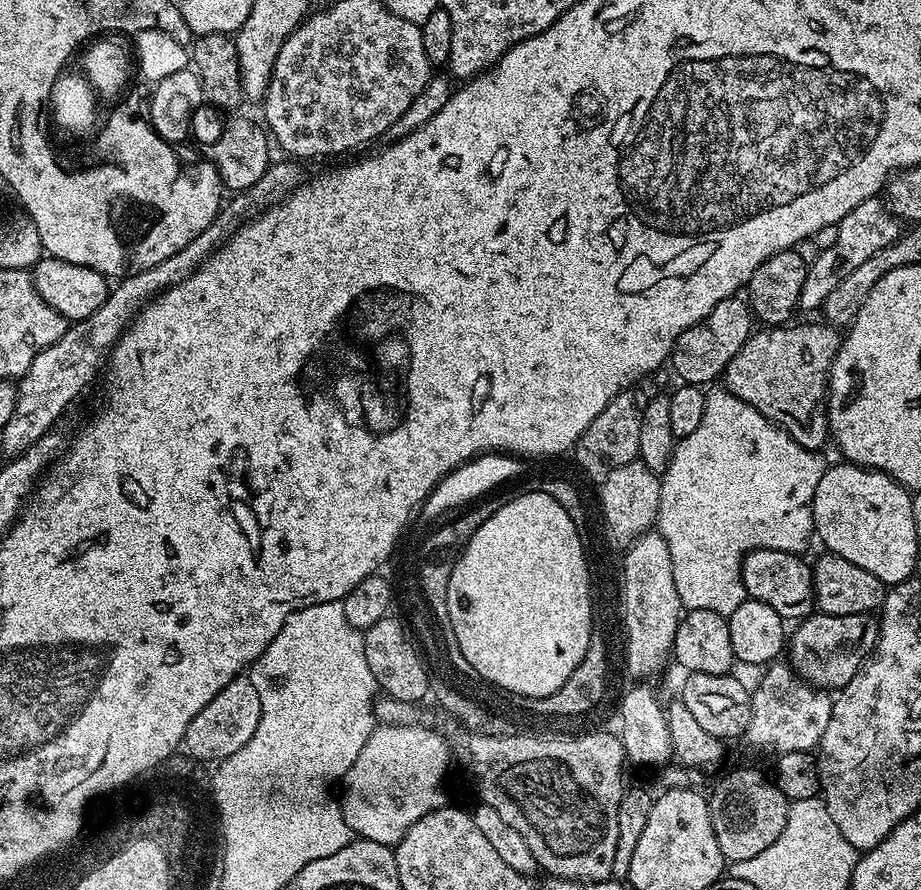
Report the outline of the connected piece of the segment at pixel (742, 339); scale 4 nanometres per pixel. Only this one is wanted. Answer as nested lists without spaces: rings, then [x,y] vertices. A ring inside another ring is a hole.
[[[735,295],[718,302],[718,306],[714,306],[714,310],[702,318],[702,322],[690,326],[690,330],[683,332],[676,340],[670,357],[670,368],[672,364],[677,381],[697,386],[708,386],[719,381],[730,358],[742,350],[753,331],[754,317],[747,299]]]

